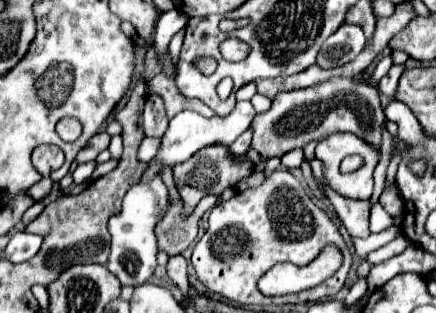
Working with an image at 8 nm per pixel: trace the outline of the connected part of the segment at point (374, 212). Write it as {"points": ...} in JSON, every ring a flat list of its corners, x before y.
{"points":[[376,200,370,208,370,230,372,232,380,232,384,228,388,228,392,224,390,214,384,210,384,206,380,204,380,200]]}

